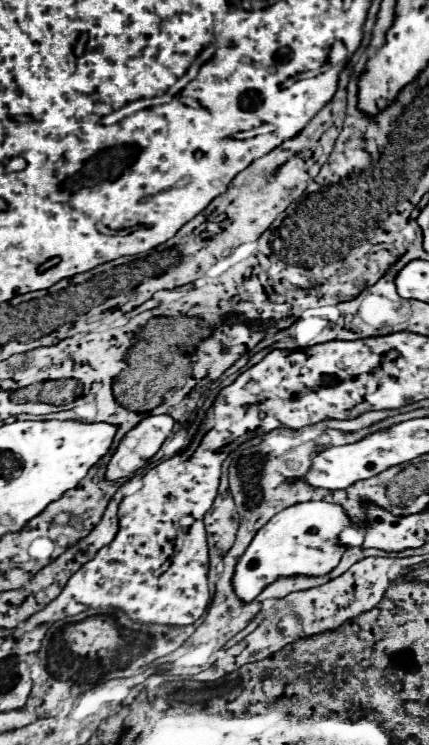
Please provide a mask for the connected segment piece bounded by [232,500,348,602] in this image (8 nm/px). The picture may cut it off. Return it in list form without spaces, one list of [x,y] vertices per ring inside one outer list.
[[[302,502],[278,512],[266,526],[262,526],[246,552],[238,558],[232,588],[242,602],[252,602],[266,586],[278,578],[292,576],[324,576],[332,572],[344,552],[344,546],[338,546],[338,532],[348,526],[344,510],[332,504],[332,510],[326,510],[326,502]]]

